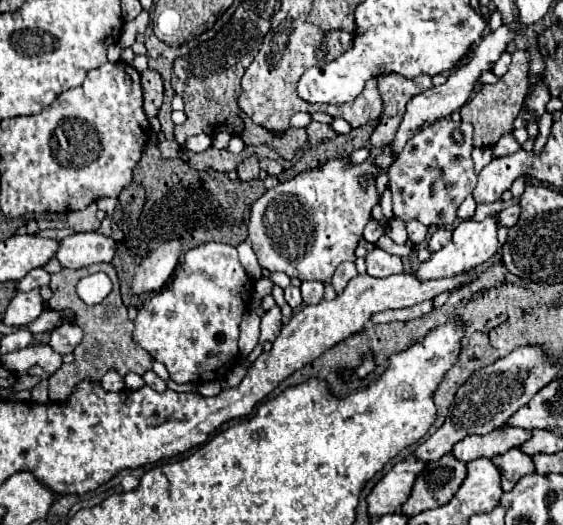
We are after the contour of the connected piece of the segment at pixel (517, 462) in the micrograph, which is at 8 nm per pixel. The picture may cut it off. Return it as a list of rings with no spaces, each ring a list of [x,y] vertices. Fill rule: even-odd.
[[[513,448],[497,458],[493,458],[493,462],[501,468],[503,472],[503,492],[513,490],[513,486],[527,474],[533,474],[533,458],[525,452],[521,452],[519,448]]]

